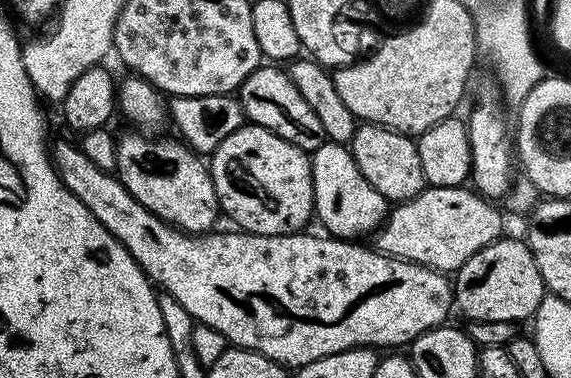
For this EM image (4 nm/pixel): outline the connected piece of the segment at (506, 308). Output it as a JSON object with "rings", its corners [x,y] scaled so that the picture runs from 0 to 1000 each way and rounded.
{"rings":[[[881,624],[855,646],[855,656],[841,656],[793,728],[792,765],[800,828],[804,820],[823,852],[869,847],[912,857],[919,841],[933,844],[946,804],[960,788],[946,709],[939,709],[939,688],[912,627]]]}

